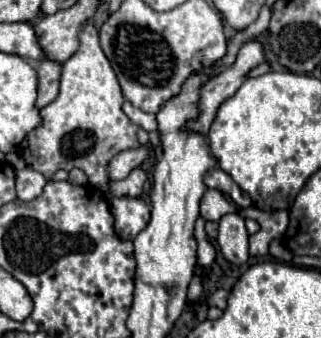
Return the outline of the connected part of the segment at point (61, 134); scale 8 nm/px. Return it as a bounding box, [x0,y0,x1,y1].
[27,22,139,194]

